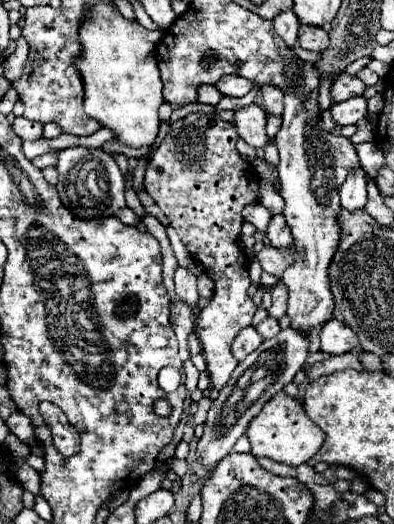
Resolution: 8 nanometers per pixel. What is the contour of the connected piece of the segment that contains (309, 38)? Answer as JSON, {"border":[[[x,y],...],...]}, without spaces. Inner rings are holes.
{"border":[[[302,25],[300,33],[298,33],[298,43],[302,49],[312,49],[312,51],[324,51],[326,45],[330,43],[328,39],[328,31],[322,27],[314,27],[314,25]]]}

